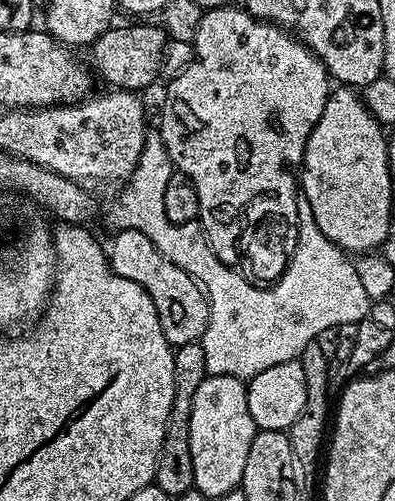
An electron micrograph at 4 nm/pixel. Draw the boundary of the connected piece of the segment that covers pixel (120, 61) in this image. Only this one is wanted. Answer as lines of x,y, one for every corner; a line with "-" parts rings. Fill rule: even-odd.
125,25
122,29
110,27
91,46
93,52
92,68
96,76
106,81
106,86
113,89
127,89
130,91
142,91
153,80
158,80
167,38
160,25
-
101,76
101,77
100,77

